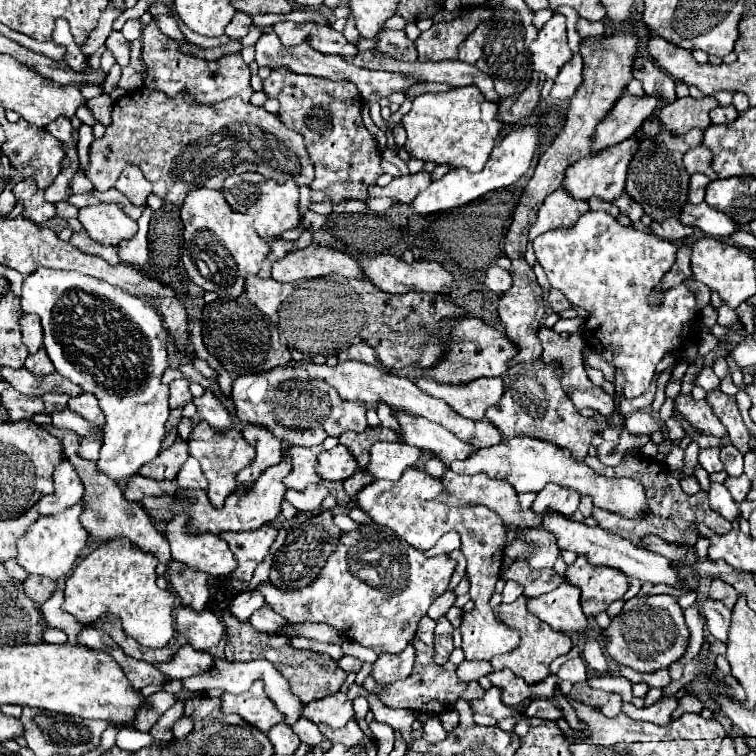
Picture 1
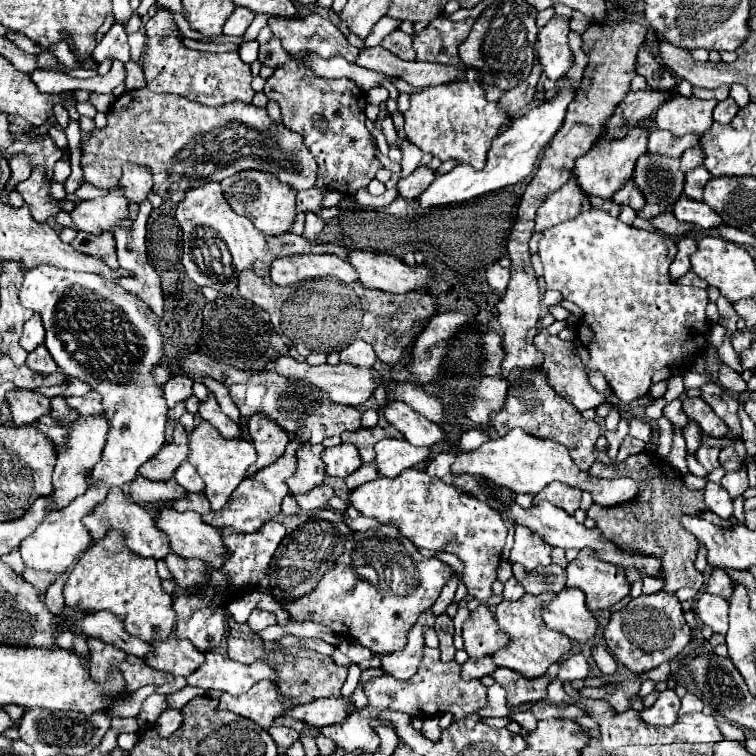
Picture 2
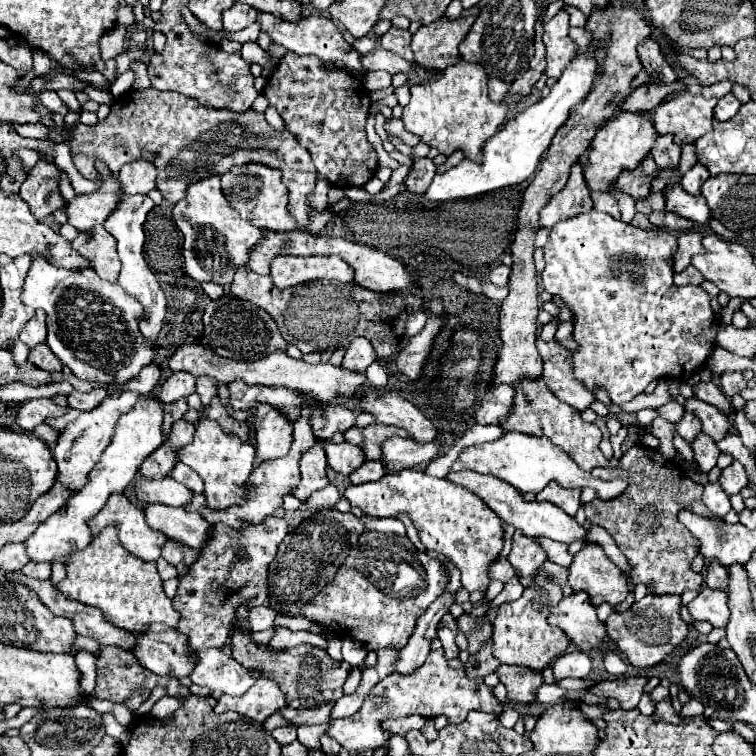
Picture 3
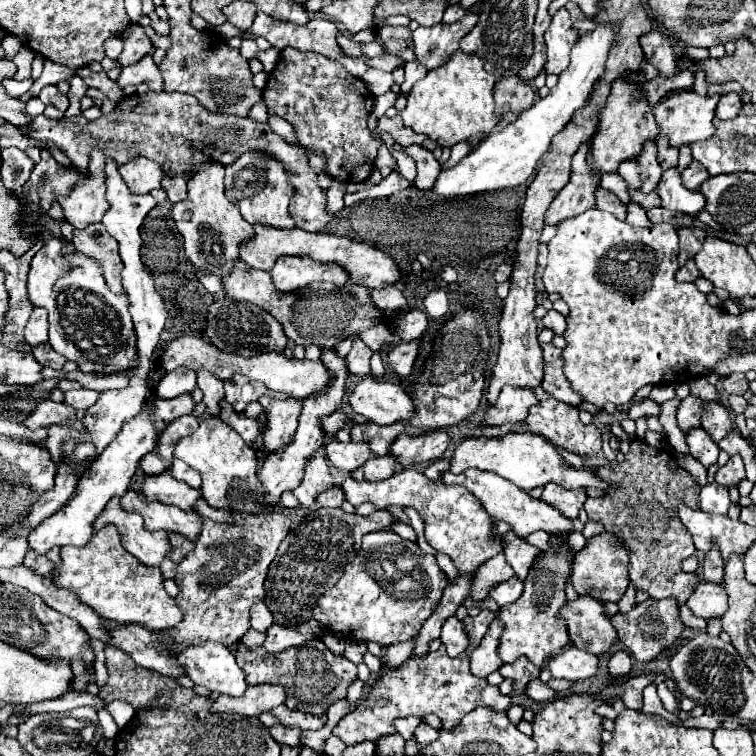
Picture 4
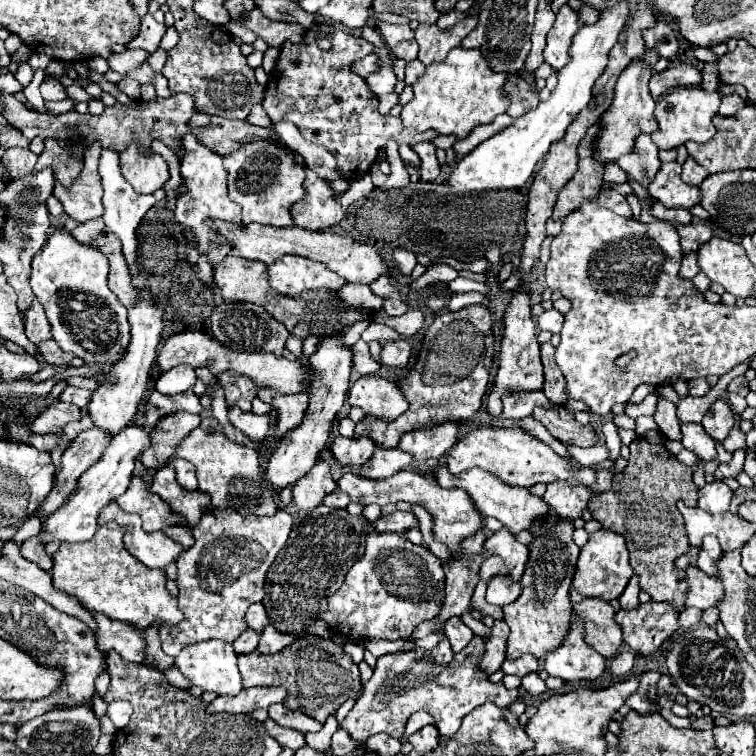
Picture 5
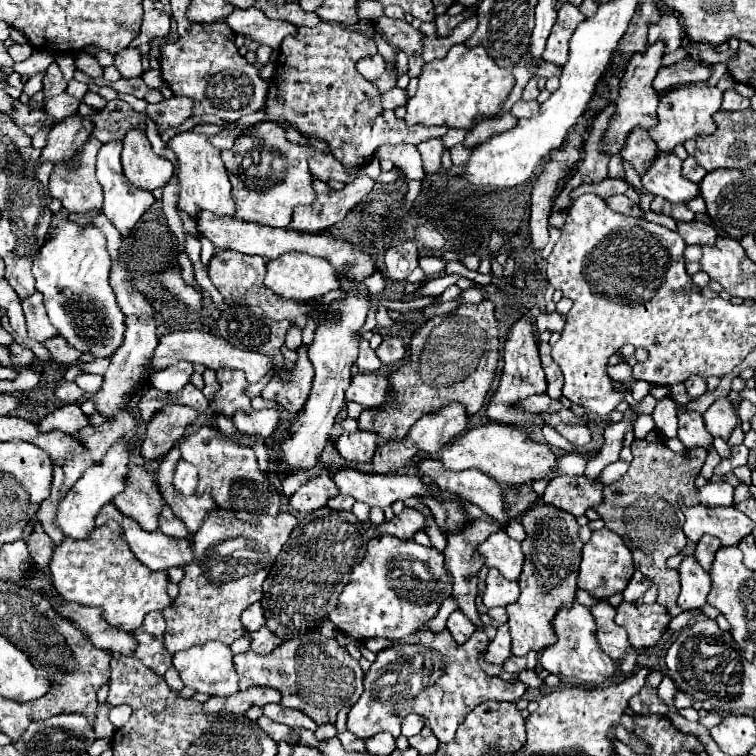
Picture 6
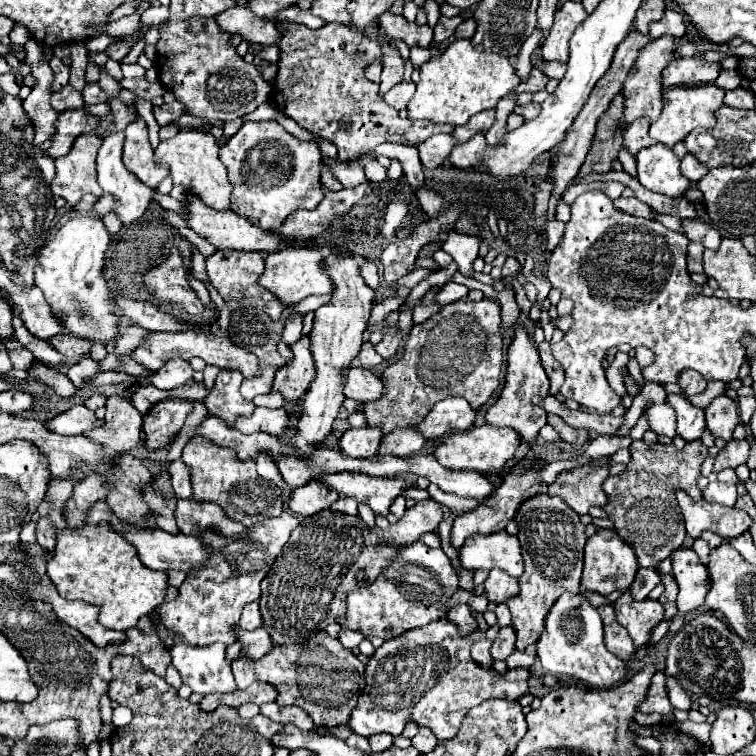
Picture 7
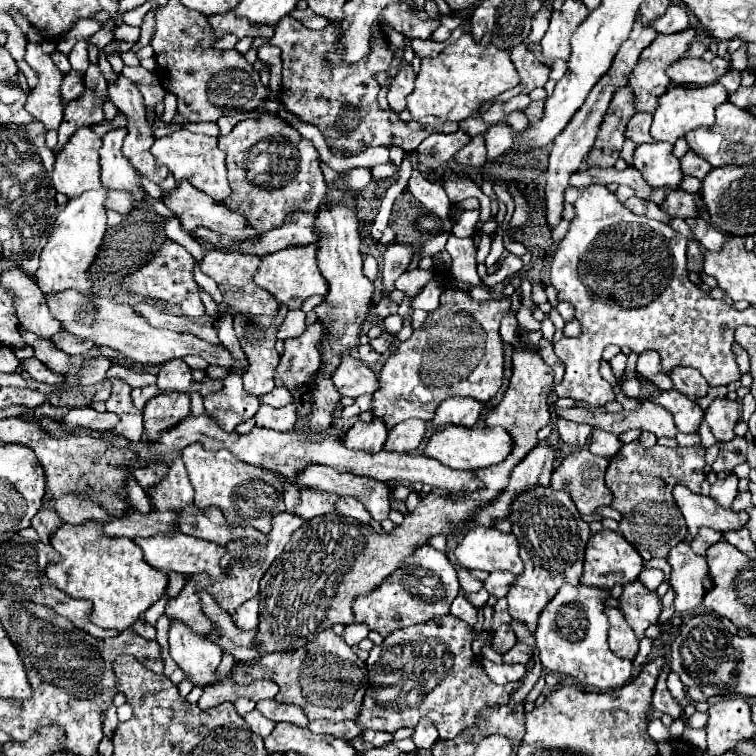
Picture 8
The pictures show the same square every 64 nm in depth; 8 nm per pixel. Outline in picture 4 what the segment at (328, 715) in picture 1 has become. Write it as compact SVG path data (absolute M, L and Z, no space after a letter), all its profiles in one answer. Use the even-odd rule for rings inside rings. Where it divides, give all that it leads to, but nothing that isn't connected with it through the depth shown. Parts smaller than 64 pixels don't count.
M284 704L278 708L272 708L270 712L278 718L280 724L296 726L300 730L320 730L326 724L326 716L318 718L318 716L310 716L310 714L304 714L298 710L288 710Z

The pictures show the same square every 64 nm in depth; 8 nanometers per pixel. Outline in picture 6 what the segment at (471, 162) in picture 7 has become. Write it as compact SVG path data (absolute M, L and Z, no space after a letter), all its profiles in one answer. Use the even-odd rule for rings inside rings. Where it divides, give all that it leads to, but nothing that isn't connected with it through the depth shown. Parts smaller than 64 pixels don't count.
M462 144L452 146L452 148L450 148L450 154L452 154L452 162L454 162L454 166L458 166L458 168L466 166L466 160L470 158L472 152L474 152L474 148L462 148Z

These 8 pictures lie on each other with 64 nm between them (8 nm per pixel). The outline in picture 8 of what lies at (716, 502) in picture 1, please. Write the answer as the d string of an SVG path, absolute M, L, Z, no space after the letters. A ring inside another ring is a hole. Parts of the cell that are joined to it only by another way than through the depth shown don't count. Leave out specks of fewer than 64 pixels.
M730 474L730 476L724 478L724 480L716 480L714 486L712 486L712 490L710 490L710 498L714 498L720 506L730 508L732 500L734 500L736 494L738 494L738 480L740 480L740 478L738 478L736 474Z

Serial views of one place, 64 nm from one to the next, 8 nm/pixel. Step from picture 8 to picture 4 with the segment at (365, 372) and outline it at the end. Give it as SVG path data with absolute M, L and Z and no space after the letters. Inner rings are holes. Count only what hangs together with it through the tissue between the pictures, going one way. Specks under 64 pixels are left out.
M364 378L350 394L350 406L354 412L366 416L376 424L394 424L398 420L410 420L414 414L408 394L392 382Z

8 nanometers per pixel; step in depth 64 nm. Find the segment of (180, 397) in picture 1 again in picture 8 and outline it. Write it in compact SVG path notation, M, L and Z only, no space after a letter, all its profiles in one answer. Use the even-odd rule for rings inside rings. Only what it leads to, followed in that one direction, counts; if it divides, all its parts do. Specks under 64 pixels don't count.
M170 360L170 362L162 364L156 386L162 392L170 392L170 390L188 392L188 388L192 386L192 370L188 368L188 364L184 360Z

